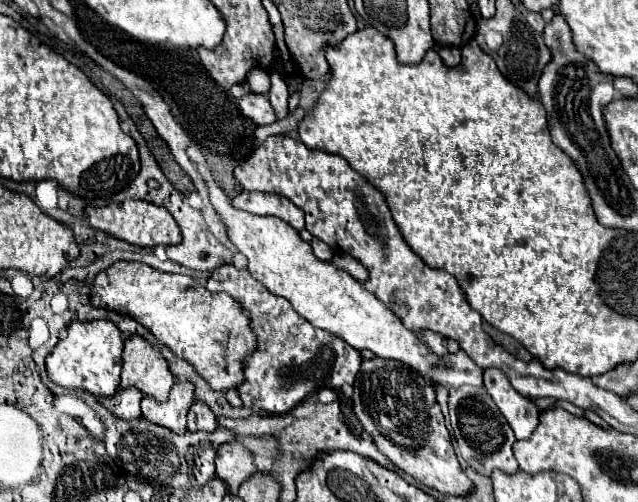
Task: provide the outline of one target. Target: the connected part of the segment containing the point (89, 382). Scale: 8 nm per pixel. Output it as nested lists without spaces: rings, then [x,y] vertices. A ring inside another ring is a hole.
[[[74,320],[68,328],[68,336],[60,340],[46,358],[48,378],[62,388],[84,390],[96,398],[100,396],[110,398],[114,396],[120,384],[122,346],[124,336],[110,320],[94,320],[94,322]]]

